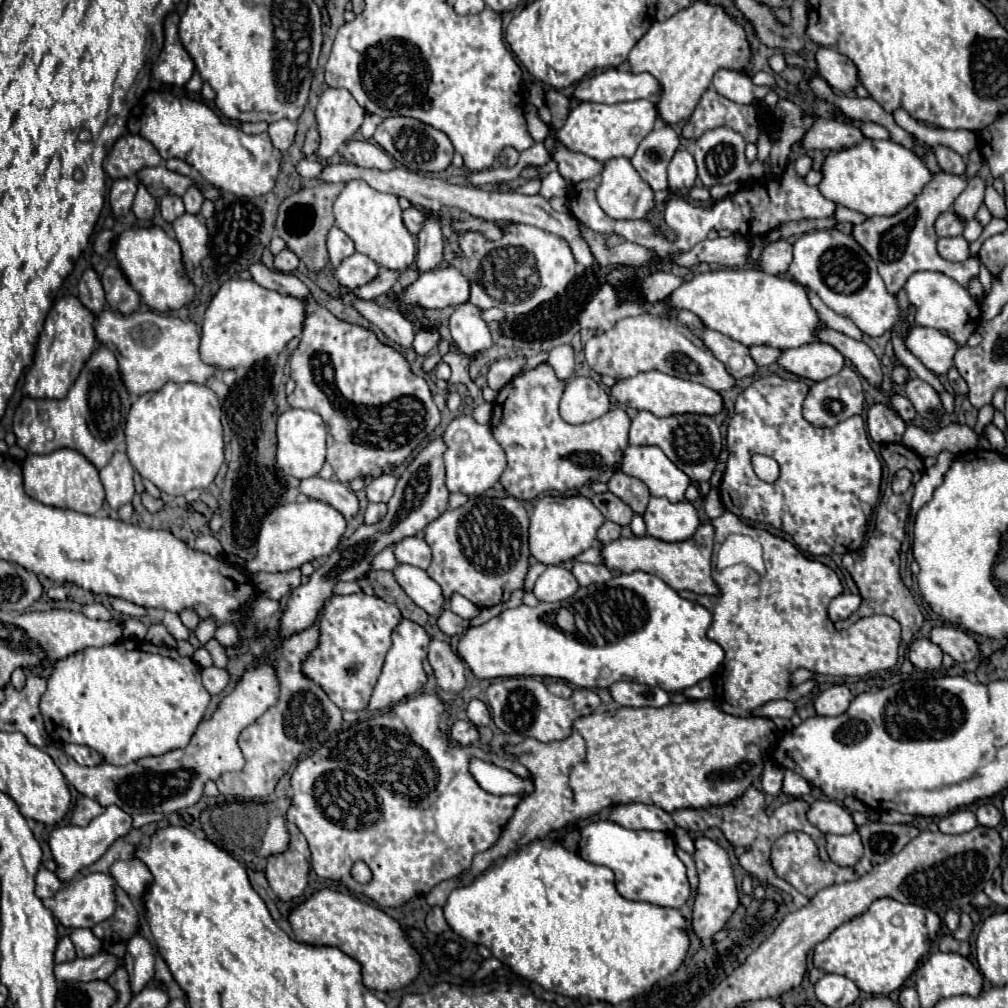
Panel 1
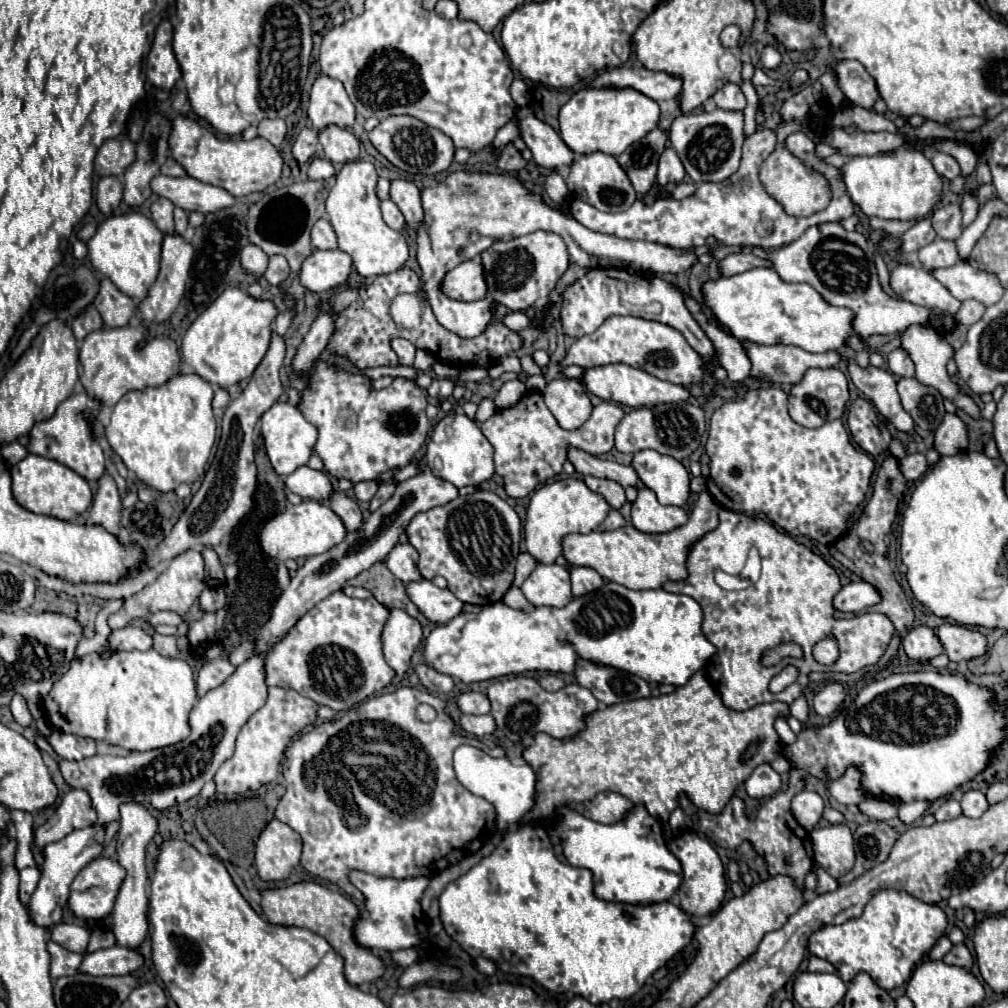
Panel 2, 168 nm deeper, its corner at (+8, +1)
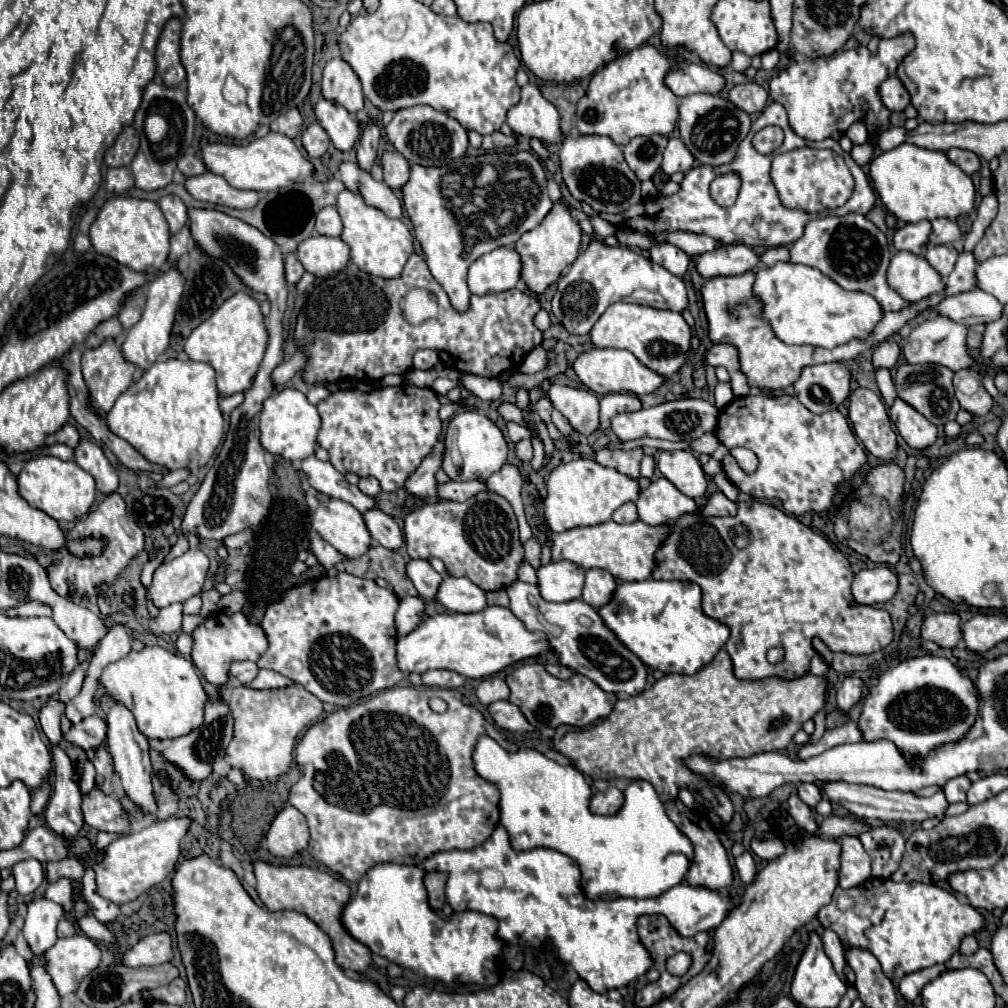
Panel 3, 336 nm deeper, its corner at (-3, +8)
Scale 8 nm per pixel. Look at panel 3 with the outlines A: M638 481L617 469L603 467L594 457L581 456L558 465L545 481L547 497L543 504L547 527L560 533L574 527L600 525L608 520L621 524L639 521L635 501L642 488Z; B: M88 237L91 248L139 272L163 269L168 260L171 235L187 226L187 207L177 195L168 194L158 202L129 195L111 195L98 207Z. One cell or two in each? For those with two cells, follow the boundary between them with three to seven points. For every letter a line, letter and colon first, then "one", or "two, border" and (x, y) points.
A: two, border (634, 502), (624, 502), (611, 515), (611, 519)
B: two, border (157, 202), (164, 218), (171, 234)

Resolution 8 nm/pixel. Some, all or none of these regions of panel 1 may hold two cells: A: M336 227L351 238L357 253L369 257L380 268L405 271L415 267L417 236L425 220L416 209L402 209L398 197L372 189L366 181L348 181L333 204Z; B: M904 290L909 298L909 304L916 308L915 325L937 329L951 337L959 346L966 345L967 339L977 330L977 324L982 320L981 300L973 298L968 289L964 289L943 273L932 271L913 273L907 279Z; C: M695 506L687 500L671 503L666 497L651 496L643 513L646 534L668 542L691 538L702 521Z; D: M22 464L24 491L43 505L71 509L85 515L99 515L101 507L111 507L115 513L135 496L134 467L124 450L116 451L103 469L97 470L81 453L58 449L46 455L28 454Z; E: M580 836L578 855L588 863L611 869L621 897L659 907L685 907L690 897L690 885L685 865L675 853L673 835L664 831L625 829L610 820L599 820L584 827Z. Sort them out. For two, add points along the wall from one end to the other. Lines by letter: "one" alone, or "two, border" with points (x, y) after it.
A: two, border (402, 209), (402, 223), (416, 237)
B: one
C: one
D: two, border (100, 470), (99, 480), (104, 491), (104, 504), (106, 506)
E: one

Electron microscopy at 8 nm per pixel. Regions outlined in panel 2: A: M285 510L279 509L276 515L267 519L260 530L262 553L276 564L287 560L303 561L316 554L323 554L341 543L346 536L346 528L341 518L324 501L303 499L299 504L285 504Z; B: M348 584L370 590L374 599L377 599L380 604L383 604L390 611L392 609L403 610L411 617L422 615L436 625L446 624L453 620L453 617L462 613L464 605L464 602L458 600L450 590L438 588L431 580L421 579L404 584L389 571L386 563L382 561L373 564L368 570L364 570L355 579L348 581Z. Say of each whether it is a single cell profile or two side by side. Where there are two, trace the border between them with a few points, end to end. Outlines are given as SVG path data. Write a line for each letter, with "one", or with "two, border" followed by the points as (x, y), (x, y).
A: one
B: two, border (404, 584), (404, 590), (408, 599), (420, 614)

